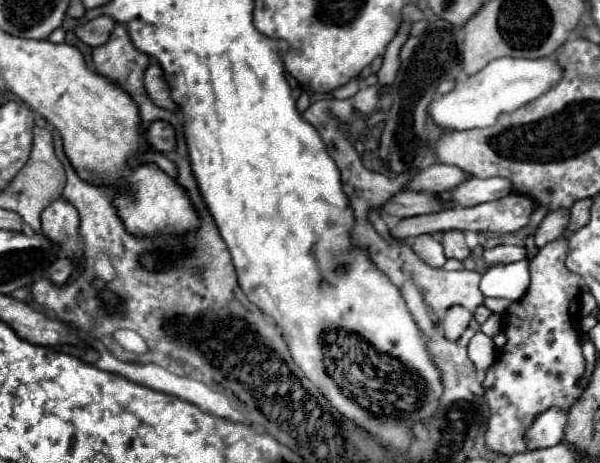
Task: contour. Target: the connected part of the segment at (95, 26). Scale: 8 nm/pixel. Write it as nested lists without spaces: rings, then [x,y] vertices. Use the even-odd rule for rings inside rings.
[[[98,16],[94,20],[90,20],[88,24],[76,28],[76,36],[88,44],[88,46],[102,46],[108,42],[112,30],[114,30],[114,20],[110,16]]]

